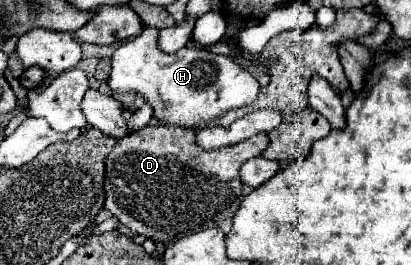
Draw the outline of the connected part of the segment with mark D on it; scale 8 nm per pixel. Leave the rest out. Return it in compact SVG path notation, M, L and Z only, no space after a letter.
M148 125L120 139L108 155L104 209L116 215L130 231L170 243L176 235L198 229L240 197L238 169L244 161L260 155L266 145L268 135L260 133L236 145L204 151L196 143L194 129Z

